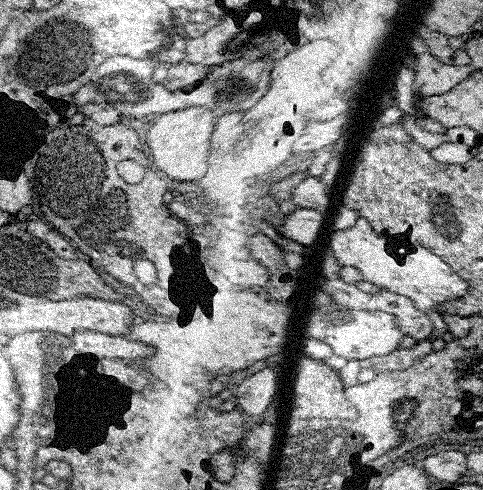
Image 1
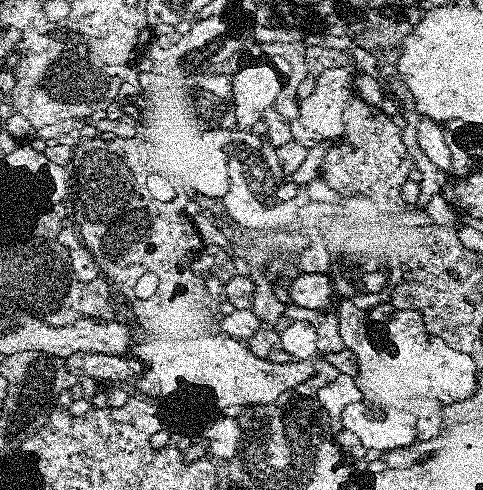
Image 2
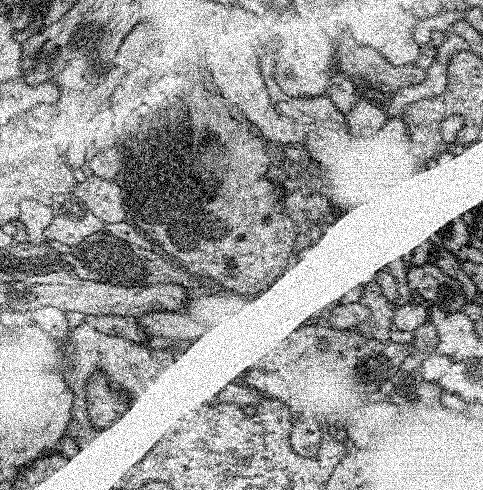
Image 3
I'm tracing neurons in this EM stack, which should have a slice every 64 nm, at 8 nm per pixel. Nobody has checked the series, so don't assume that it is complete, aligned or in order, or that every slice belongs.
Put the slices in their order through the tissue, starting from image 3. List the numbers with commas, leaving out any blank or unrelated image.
3, 1, 2

